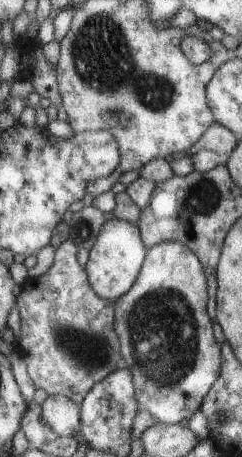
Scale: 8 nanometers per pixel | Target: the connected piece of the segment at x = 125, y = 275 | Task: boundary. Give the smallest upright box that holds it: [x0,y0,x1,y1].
[86,218,147,300]

